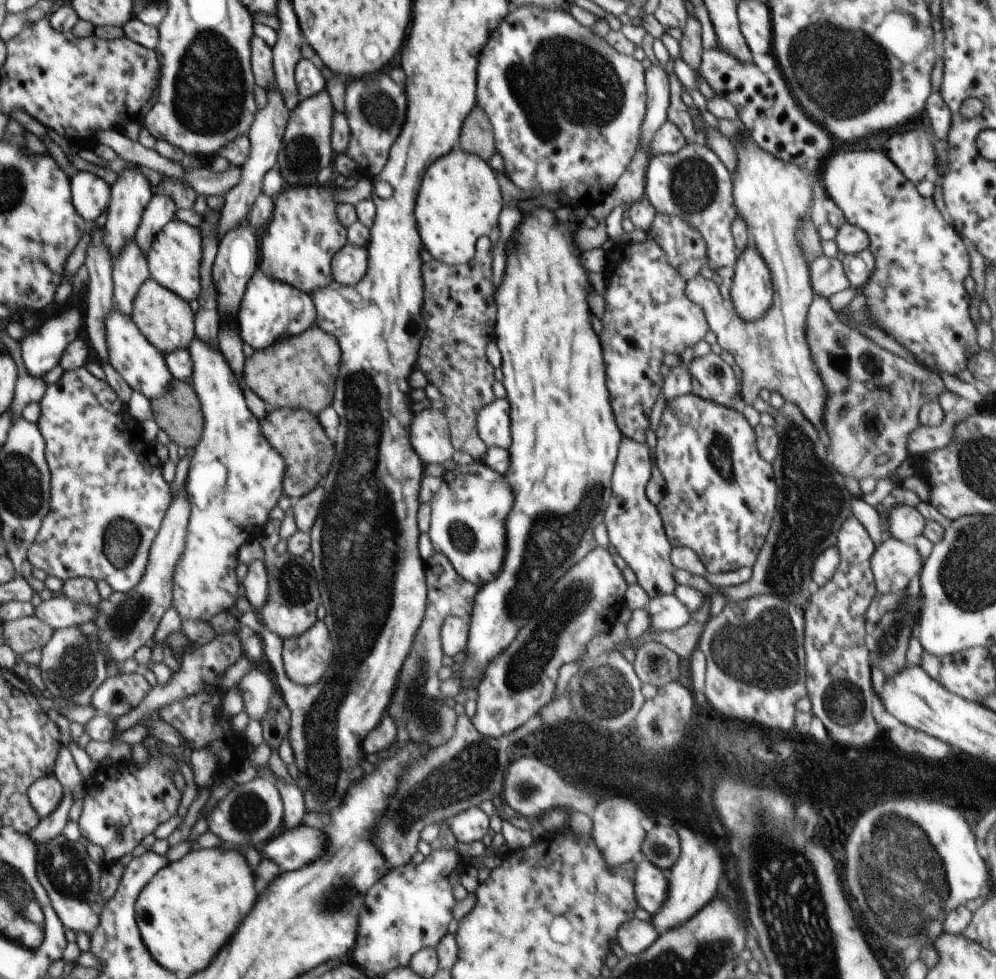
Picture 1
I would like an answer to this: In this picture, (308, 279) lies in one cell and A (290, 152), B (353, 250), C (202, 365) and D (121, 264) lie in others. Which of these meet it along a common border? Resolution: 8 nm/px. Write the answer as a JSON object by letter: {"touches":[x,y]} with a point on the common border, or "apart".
{"A":{"touches":[303,185]},"B":{"touches":[332,260]},"C":"apart","D":"apart"}

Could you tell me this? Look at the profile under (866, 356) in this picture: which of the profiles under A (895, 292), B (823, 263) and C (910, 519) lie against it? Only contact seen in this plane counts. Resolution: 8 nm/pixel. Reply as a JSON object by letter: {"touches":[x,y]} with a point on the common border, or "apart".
{"A":{"touches":[924,366]},"B":{"touches":[822,296]},"C":"apart"}

